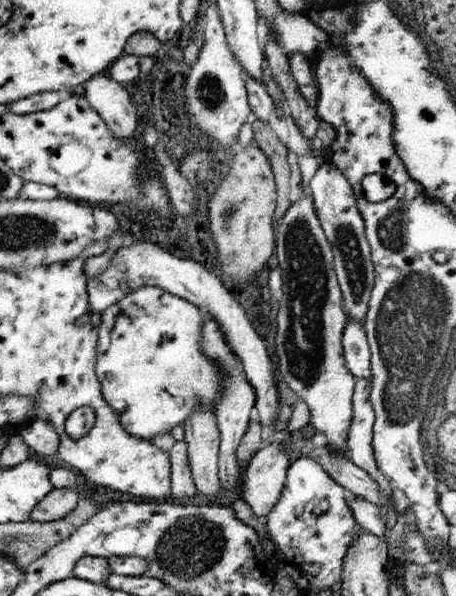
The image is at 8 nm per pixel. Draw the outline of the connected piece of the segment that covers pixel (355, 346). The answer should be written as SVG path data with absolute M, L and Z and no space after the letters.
M349 320L342 338L345 360L356 379L370 378L370 344L364 329L364 322Z

